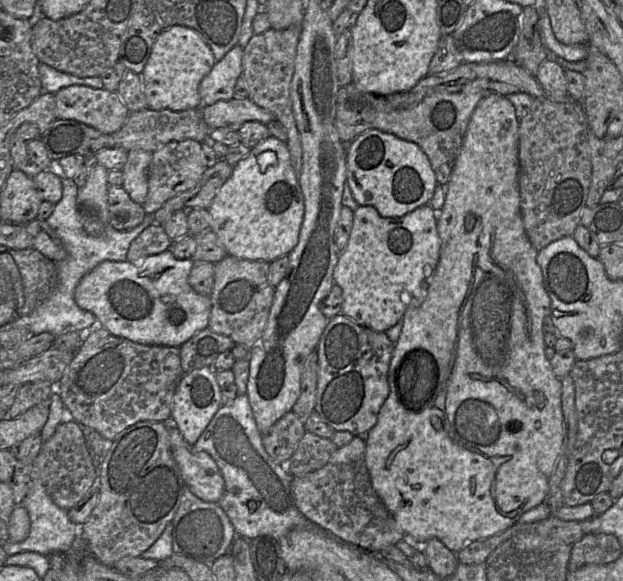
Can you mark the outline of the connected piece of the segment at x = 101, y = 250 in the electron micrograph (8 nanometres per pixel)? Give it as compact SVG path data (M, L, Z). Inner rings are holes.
M62 178L62 198L55 205L52 214L45 220L55 231L67 253L64 260L55 262L57 267L56 284L50 295L39 303L36 308L25 317L16 318L17 324L25 326L31 336L44 332L57 337L67 332L85 334L97 327L97 319L89 311L82 310L74 301L74 291L81 279L104 261L126 261L128 249L132 241L147 227L154 223L153 215L146 214L144 220L137 227L129 231L115 230L111 225L106 225L104 233L99 237L86 234L80 221L77 196L79 188L72 179Z

